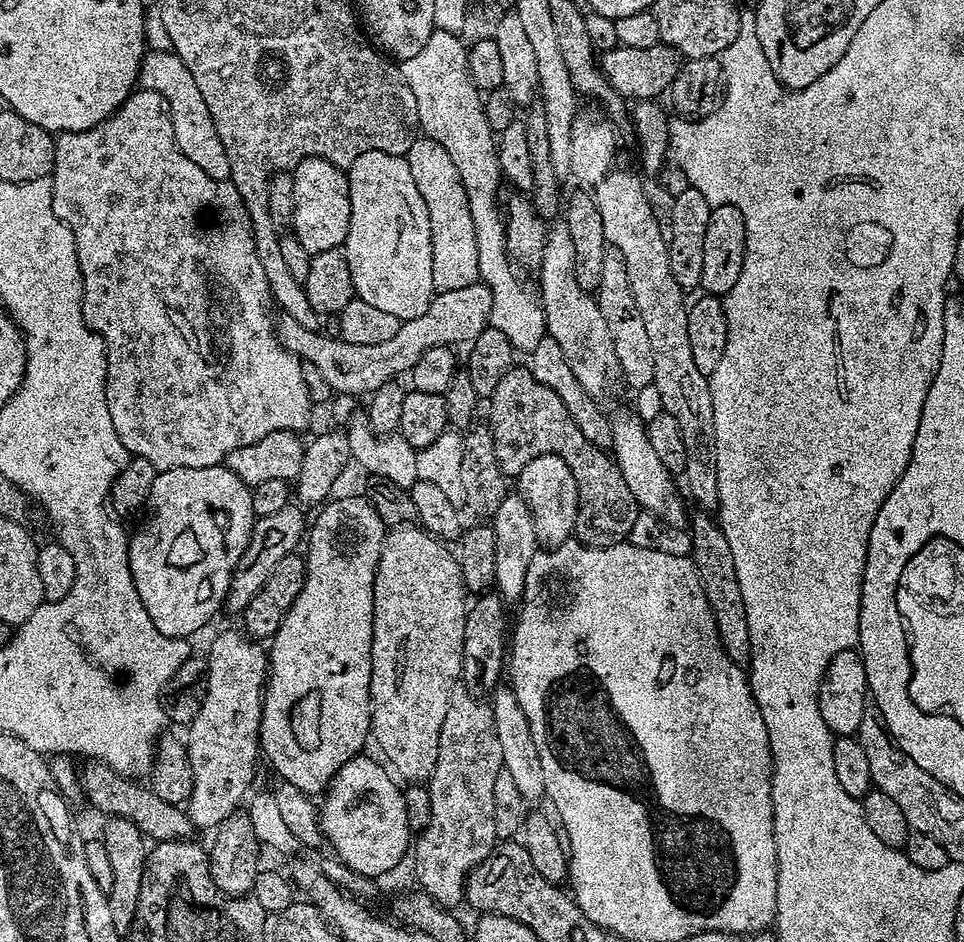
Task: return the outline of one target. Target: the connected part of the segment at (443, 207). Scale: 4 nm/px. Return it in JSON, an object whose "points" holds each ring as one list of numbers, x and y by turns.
{"points":[[427,138,413,139,406,153,414,186,426,202,430,218,430,246,432,247,432,287,437,293,462,290,480,280,478,270,478,242,474,234,474,218,470,218,470,202,458,178,450,154,438,142]]}

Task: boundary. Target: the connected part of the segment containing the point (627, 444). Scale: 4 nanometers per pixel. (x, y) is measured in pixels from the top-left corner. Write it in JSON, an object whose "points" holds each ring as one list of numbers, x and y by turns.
{"points":[[620,412,611,420,610,452,616,461,618,470,622,470,622,478,626,478,626,486,630,486,630,494,635,498,637,505,644,508,652,516,665,520,668,524,685,523,684,504,672,485,673,473,658,462,658,454,654,454,654,446,648,441,648,429,645,421,639,420,632,412]]}

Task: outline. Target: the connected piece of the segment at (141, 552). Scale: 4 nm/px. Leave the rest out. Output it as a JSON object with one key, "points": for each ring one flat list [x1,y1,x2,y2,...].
{"points":[[223,463,214,466,206,466,205,468,175,468,174,470,166,470,165,472,157,472,154,482,150,486,150,494,146,501,148,517,140,524,140,529,136,533,131,533,128,541,128,565,130,566,130,574,134,578,134,586,138,590,138,598,142,602,142,606,146,610,146,614,150,614,150,622,154,622,154,626,162,634,174,636,177,638,189,638,216,611,224,608,224,600,228,597,228,587,232,581,232,574,236,571,236,565,240,563,242,554,248,548,248,539,252,533,254,517,252,515,252,488,244,484,236,474,234,474]]}

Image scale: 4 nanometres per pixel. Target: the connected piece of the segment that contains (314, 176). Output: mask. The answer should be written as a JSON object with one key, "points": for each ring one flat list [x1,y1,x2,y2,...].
{"points":[[306,157,297,166,295,179,290,183,290,198,291,194,292,228,296,231,301,250,314,257,326,250,339,249,350,230,350,200,345,169,322,157]]}

